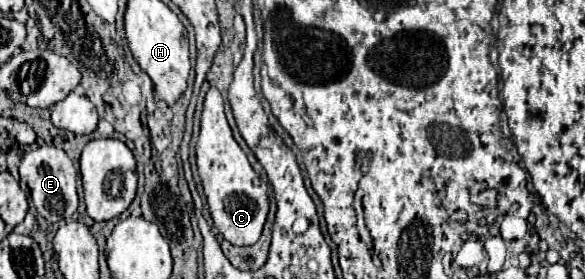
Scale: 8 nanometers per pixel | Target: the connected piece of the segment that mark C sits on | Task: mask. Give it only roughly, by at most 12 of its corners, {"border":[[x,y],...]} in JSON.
{"border":[[204,100],[198,174],[220,236],[258,242],[268,188],[224,116]]}

